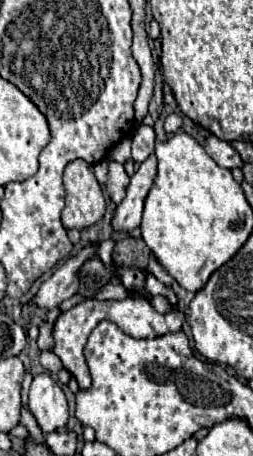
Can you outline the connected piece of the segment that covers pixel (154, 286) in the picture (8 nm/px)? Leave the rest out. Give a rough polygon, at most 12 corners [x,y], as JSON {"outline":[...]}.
{"outline":[[148,274],[144,288],[150,294],[162,294],[176,308],[176,294],[170,286]]}

